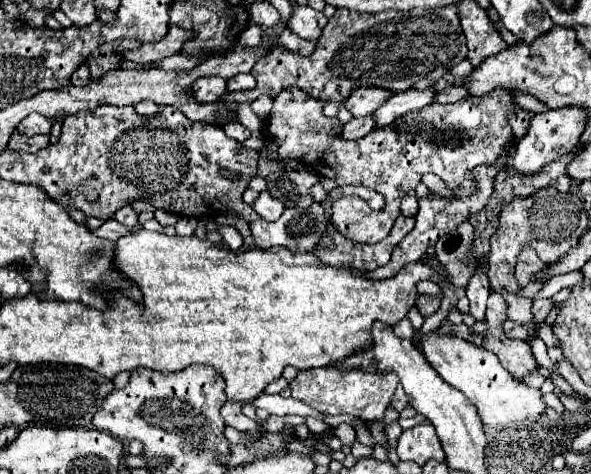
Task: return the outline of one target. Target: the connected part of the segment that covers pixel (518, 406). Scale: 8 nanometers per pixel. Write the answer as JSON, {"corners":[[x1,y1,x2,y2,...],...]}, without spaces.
{"corners":[[444,319,436,331,418,333,416,345,426,355,426,359,436,369,436,373,444,381,448,381,454,389,462,391,472,405,476,405,484,427,498,427,498,425,518,427,522,423,536,421,538,415,542,415,546,409,540,391,512,379,512,375,500,365,494,353,456,337,452,327,454,325,448,319]]}

